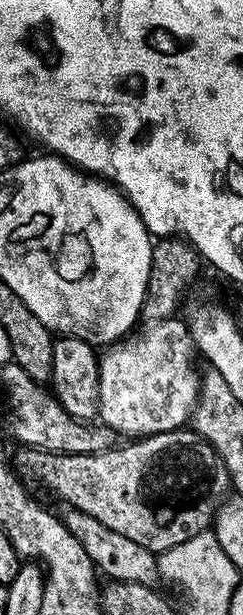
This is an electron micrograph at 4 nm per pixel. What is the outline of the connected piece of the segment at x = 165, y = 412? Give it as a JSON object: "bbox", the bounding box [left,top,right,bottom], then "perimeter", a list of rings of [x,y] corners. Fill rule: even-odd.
{"bbox":[97,317,200,437],"perimeter":[[[173,317],[158,322],[151,322],[149,325],[143,326],[142,332],[131,334],[129,337],[117,342],[111,343],[101,352],[98,360],[99,367],[99,403],[97,418],[101,420],[107,427],[111,427],[119,436],[130,435],[126,437],[145,437],[155,435],[156,433],[164,433],[165,431],[176,431],[185,428],[191,422],[194,409],[198,406],[198,389],[200,386],[200,375],[196,370],[194,372],[194,355],[196,359],[196,348],[194,339],[190,335],[189,326],[185,322],[182,323],[178,317]]]}

